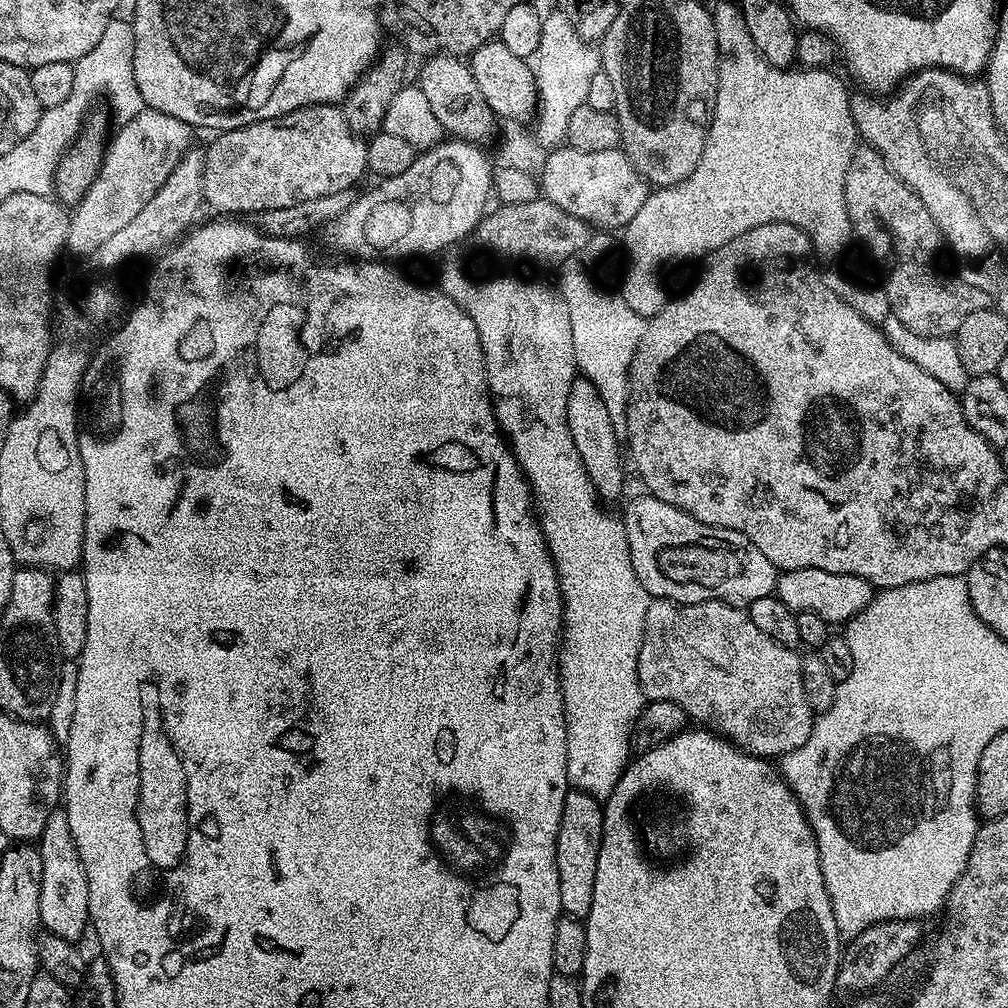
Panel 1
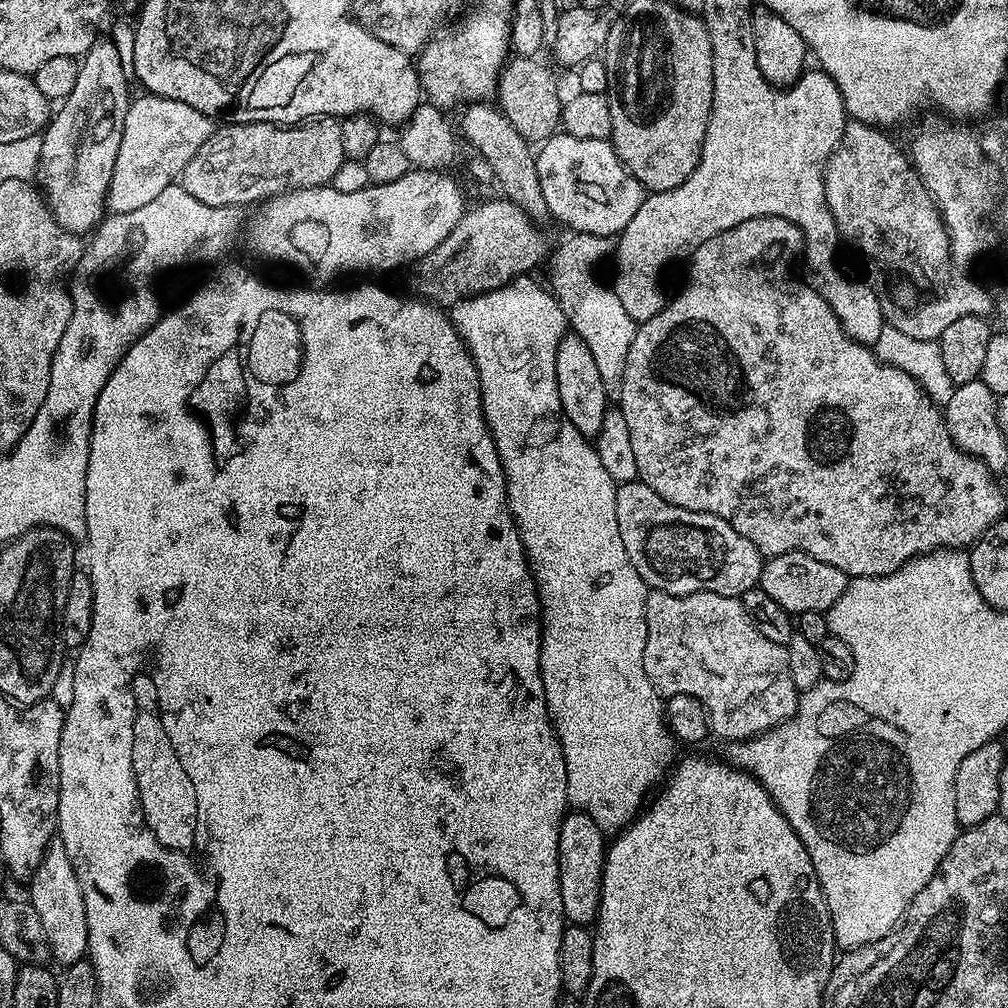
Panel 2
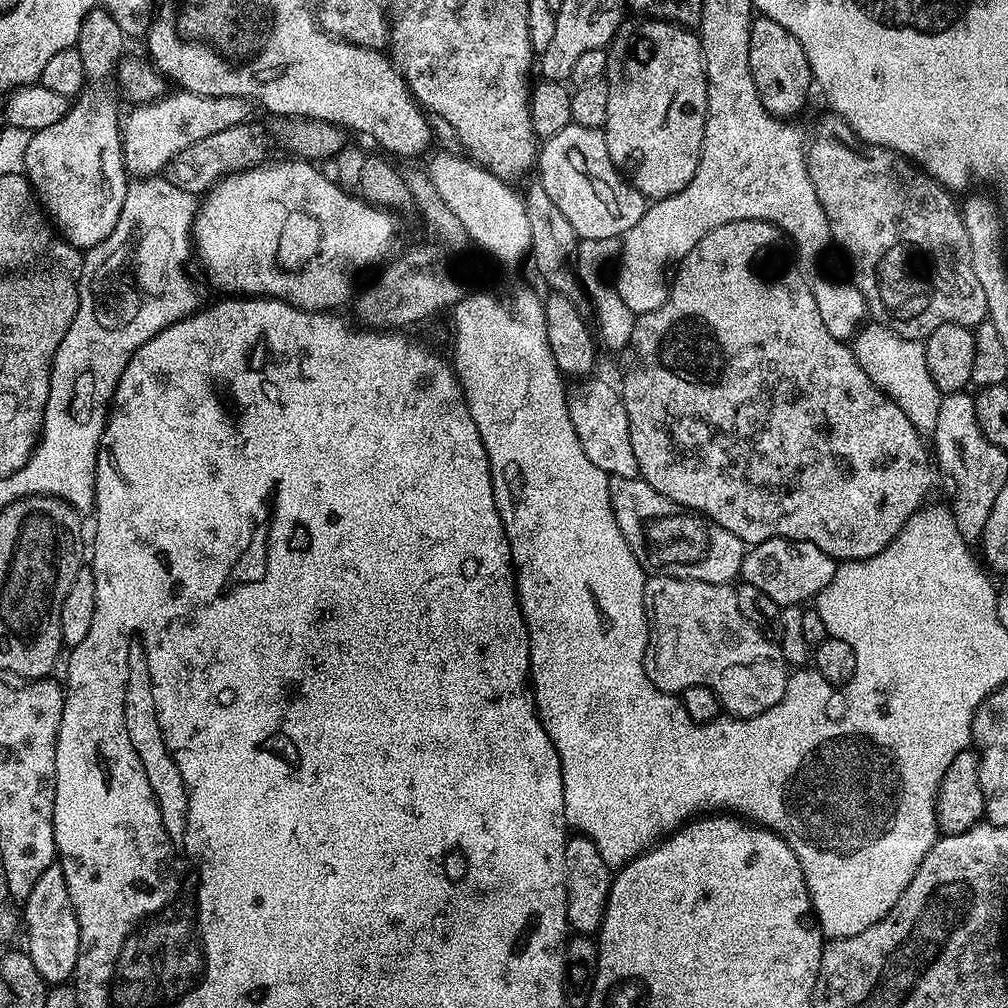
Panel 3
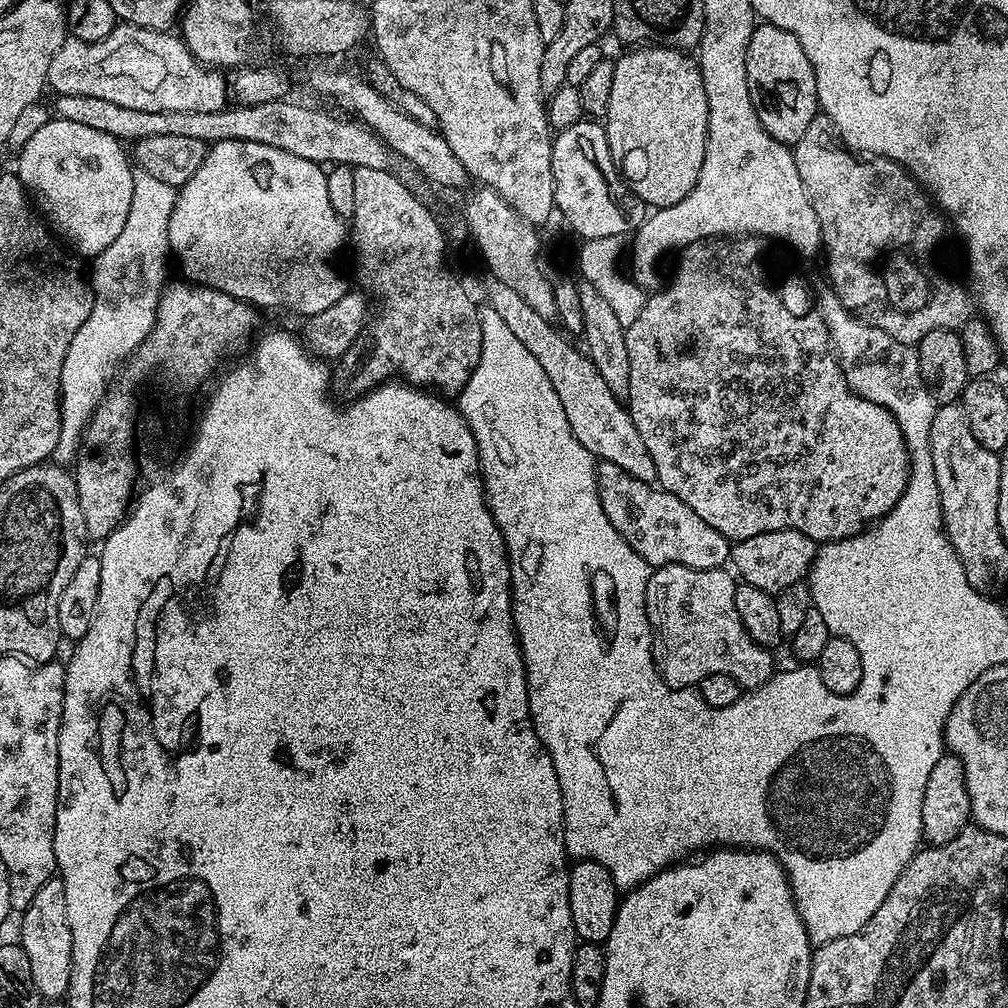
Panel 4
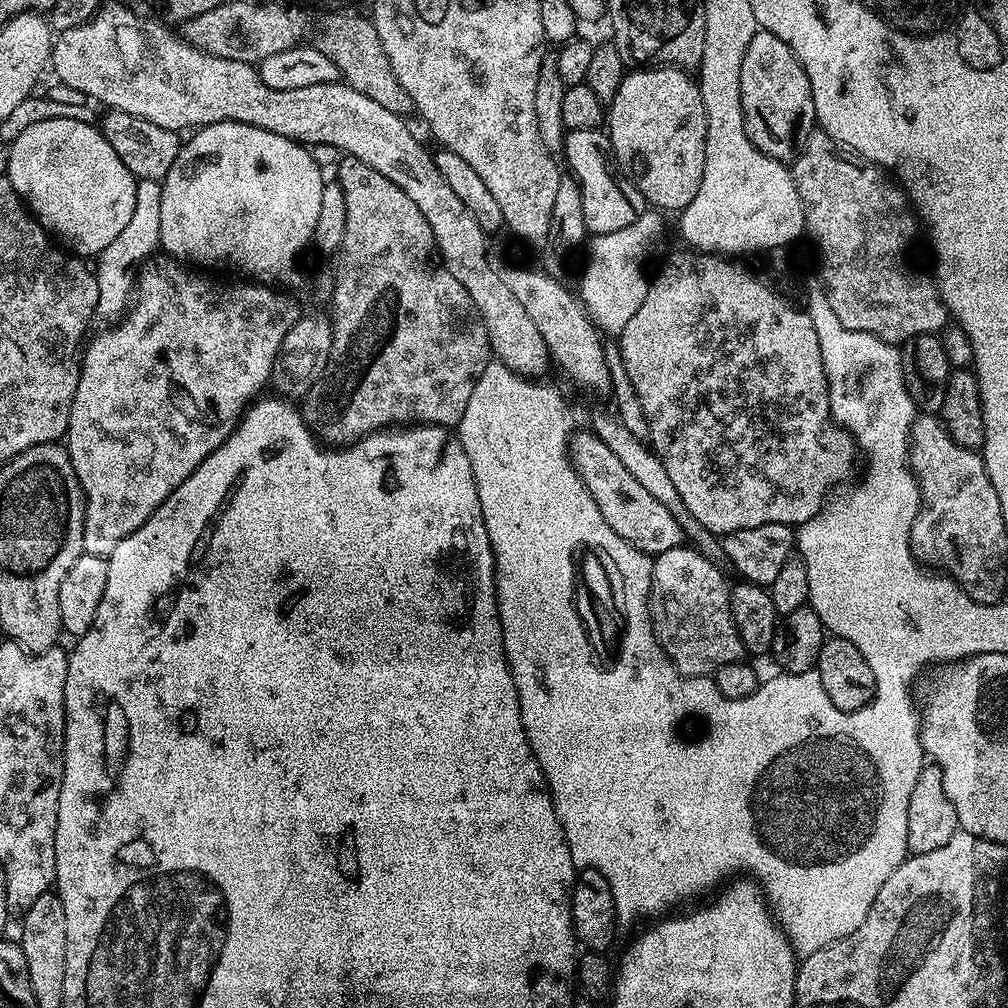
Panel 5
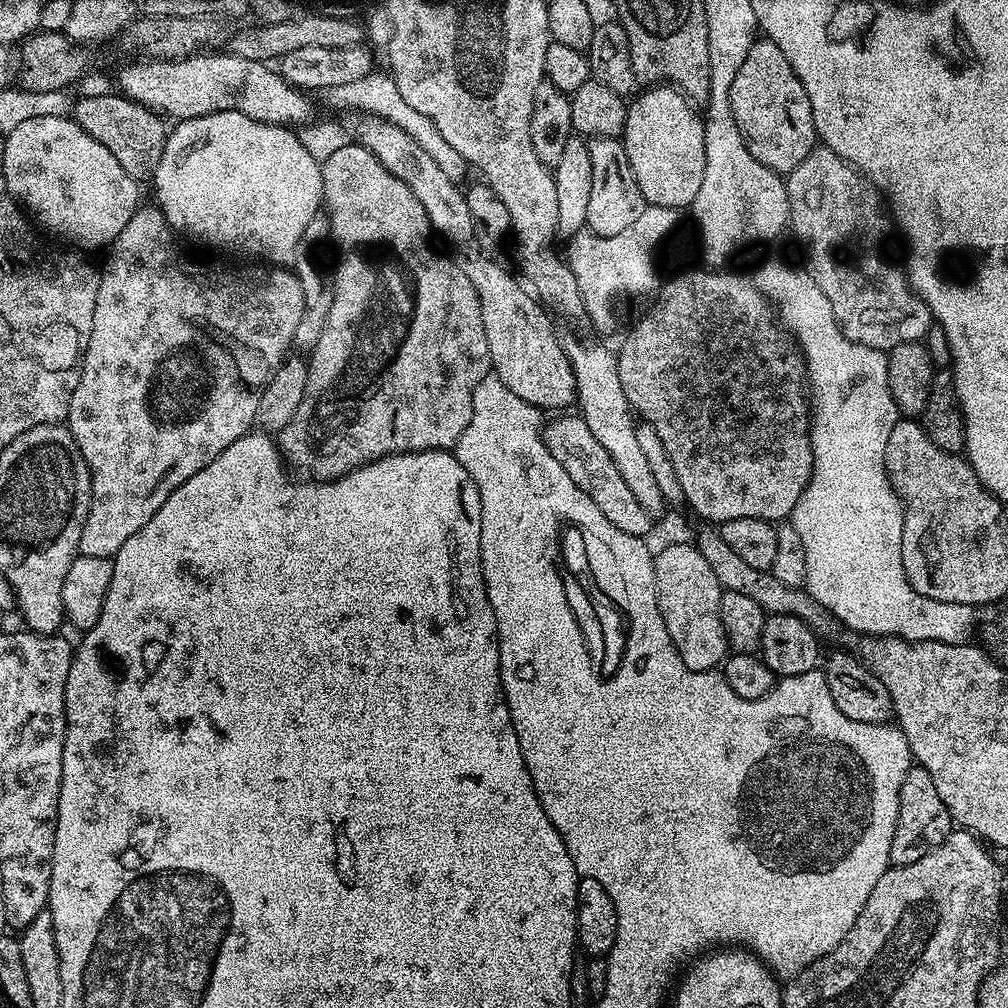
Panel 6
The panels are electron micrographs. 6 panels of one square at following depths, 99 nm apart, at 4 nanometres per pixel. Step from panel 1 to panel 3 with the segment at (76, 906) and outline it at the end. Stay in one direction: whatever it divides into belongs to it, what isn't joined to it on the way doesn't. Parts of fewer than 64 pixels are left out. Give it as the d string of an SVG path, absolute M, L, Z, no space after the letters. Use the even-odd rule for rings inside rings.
M59 863L51 864L51 866L38 877L38 882L34 882L34 890L30 890L30 898L23 901L22 904L22 924L26 929L26 936L28 932L28 945L26 945L28 957L30 958L30 962L34 962L34 970L38 970L38 974L44 980L45 985L55 986L69 983L76 975L76 963L78 962L78 954L80 953L80 935L78 934L78 918L76 917L76 911L70 902L70 890L66 890L66 878L64 877L64 871L61 870Z

